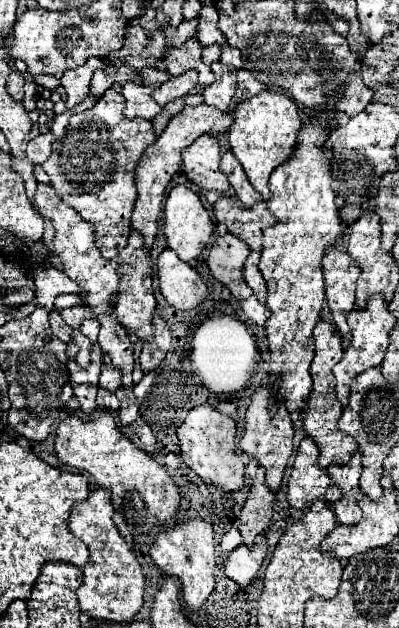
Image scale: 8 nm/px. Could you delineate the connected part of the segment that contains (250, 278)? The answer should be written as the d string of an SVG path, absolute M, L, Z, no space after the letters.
M251 252L247 262L245 262L245 268L243 268L243 276L245 276L245 282L251 286L251 290L255 292L257 300L261 304L265 304L265 298L267 298L267 286L265 286L265 280L263 280L263 274L261 270L257 268L259 264L259 254L257 252Z

